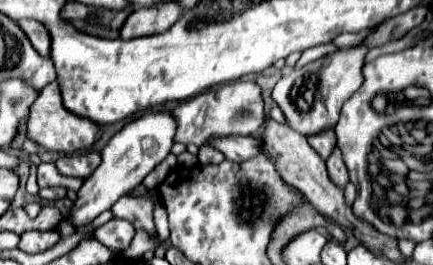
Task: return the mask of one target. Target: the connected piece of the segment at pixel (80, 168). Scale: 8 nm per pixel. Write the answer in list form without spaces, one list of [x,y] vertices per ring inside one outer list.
[[[92,151],[86,155],[72,155],[72,157],[62,157],[56,161],[56,167],[62,175],[70,175],[70,177],[88,177],[88,173],[92,173],[100,163],[100,153]]]

